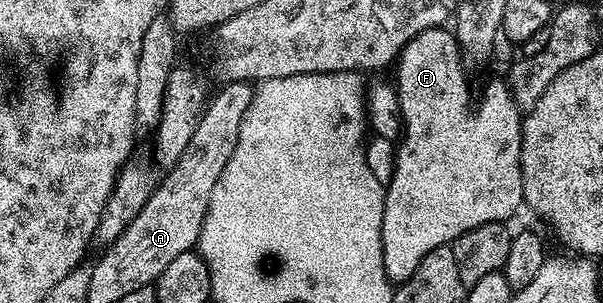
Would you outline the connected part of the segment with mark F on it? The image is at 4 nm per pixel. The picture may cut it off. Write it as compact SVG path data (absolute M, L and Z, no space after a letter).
M445 27L429 28L414 36L402 47L402 54L396 61L398 68L398 80L396 87L398 90L398 99L396 101L397 111L400 113L403 122L402 137L397 145L396 170L392 174L392 182L385 185L386 190L386 222L382 225L382 253L384 254L384 274L390 279L391 285L397 286L404 279L402 264L406 270L413 270L420 266L420 262L432 250L444 248L453 245L460 234L472 230L485 224L496 224L499 222L509 221L509 216L519 207L523 207L522 199L522 121L523 113L510 95L510 85L505 79L494 80L482 92L482 101L479 102L478 108L470 108L470 84L466 78L466 70L463 61L462 52L458 46L457 38L453 31Z

